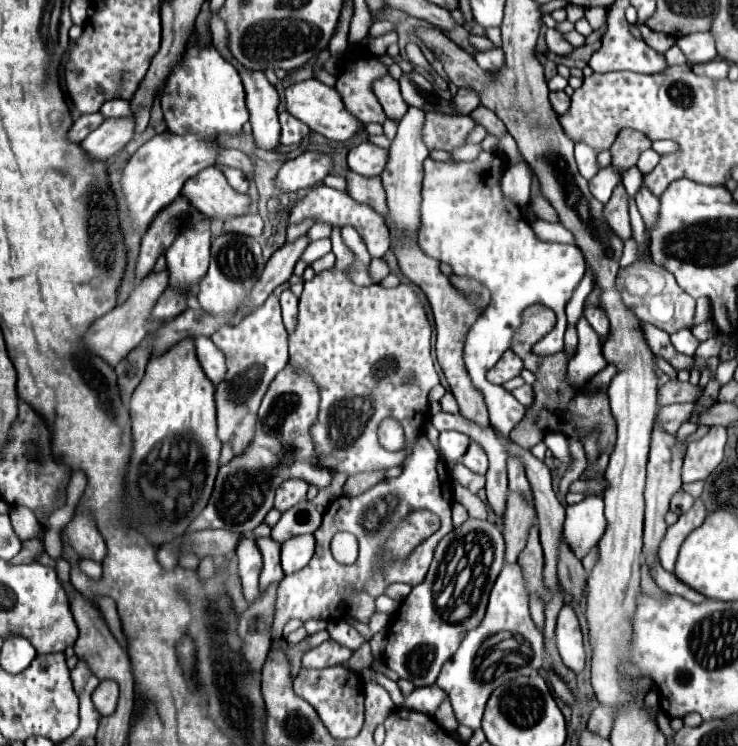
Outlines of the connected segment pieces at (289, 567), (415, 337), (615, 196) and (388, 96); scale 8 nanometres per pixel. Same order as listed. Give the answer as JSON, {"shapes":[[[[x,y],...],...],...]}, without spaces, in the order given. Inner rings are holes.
{"shapes":[[[[301,534],[297,538],[289,538],[281,546],[281,564],[285,574],[293,574],[309,564],[315,552],[315,538],[313,534]]],[[[337,228],[337,230],[333,230],[333,232],[331,232],[331,242],[333,242],[333,254],[335,254],[335,256],[337,256],[337,260],[335,260],[335,266],[333,266],[333,268],[331,268],[331,270],[325,270],[325,272],[319,272],[319,274],[315,274],[315,278],[313,278],[313,280],[309,280],[309,282],[305,282],[305,290],[303,290],[303,294],[301,294],[301,298],[299,298],[299,324],[297,324],[297,330],[295,330],[295,334],[291,334],[291,336],[289,336],[289,362],[291,362],[291,366],[295,366],[295,368],[301,368],[301,370],[307,370],[307,372],[309,372],[309,374],[311,374],[311,376],[313,376],[313,378],[315,378],[315,382],[317,382],[317,384],[319,384],[319,388],[321,388],[321,406],[319,406],[319,416],[317,416],[317,422],[315,422],[315,426],[313,426],[313,430],[311,430],[311,436],[313,436],[313,440],[315,440],[315,450],[317,450],[317,458],[319,458],[319,464],[321,464],[321,466],[327,466],[327,468],[331,468],[331,470],[333,470],[333,472],[345,472],[345,474],[349,474],[349,476],[351,476],[351,474],[357,474],[357,472],[367,472],[367,470],[381,470],[381,468],[393,468],[393,466],[399,466],[399,464],[401,464],[401,462],[403,462],[403,458],[405,458],[405,454],[407,454],[407,452],[409,452],[409,446],[411,446],[411,444],[413,444],[413,442],[415,442],[415,440],[417,440],[417,438],[419,438],[419,436],[421,436],[421,430],[425,430],[425,424],[427,424],[427,418],[429,418],[429,408],[427,408],[427,404],[429,404],[429,400],[427,400],[427,396],[429,396],[429,392],[431,392],[431,388],[433,388],[433,386],[435,386],[435,384],[439,384],[439,374],[437,374],[437,372],[435,372],[435,366],[433,366],[433,358],[431,358],[431,342],[429,342],[429,340],[431,340],[431,324],[429,324],[429,320],[427,320],[427,314],[425,314],[425,308],[423,308],[423,304],[421,304],[421,300],[419,300],[419,296],[417,296],[417,294],[415,294],[415,292],[413,292],[413,288],[411,288],[411,286],[409,286],[409,284],[399,284],[399,286],[397,286],[397,288],[383,288],[383,286],[357,286],[357,284],[353,284],[353,282],[351,282],[351,278],[349,278],[349,266],[351,266],[351,264],[353,264],[353,252],[351,252],[351,250],[349,250],[349,248],[347,248],[347,246],[345,246],[345,242],[343,242],[343,238],[341,238],[341,230],[339,230],[339,228]],[[387,416],[393,416],[393,418],[397,418],[397,420],[399,420],[399,422],[401,422],[401,424],[403,424],[403,428],[405,428],[405,436],[407,436],[407,444],[409,444],[409,446],[407,446],[407,448],[405,448],[405,450],[399,450],[399,452],[387,452],[387,450],[385,450],[385,448],[383,448],[383,446],[381,446],[381,444],[379,444],[379,440],[377,440],[377,426],[379,426],[379,422],[381,422],[381,420],[383,420],[383,418],[387,418]]],[[[617,186],[617,190],[613,190],[611,200],[605,206],[605,218],[609,222],[609,226],[615,230],[617,236],[621,236],[623,240],[627,240],[631,236],[631,224],[629,224],[629,204],[627,204],[629,196],[625,192],[625,186]]],[[[385,76],[385,78],[377,80],[373,88],[375,88],[375,96],[379,98],[379,102],[381,102],[387,118],[393,120],[393,122],[399,122],[403,118],[403,114],[407,112],[407,108],[409,108],[405,104],[403,96],[401,96],[399,82],[393,80],[391,76]]]]}

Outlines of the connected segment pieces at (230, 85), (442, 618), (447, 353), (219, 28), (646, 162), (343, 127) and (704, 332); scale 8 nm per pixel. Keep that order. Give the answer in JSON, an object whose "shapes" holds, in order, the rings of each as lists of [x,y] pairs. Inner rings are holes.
{"shapes":[[[[195,34],[189,36],[189,46],[185,48],[181,62],[173,66],[163,82],[163,88],[157,94],[161,98],[167,128],[173,134],[199,132],[205,136],[235,136],[249,120],[249,110],[245,106],[245,88],[241,84],[239,72],[227,60],[223,60],[213,44],[199,44]]],[[[469,518],[459,528],[445,534],[435,546],[425,582],[413,586],[395,612],[387,636],[389,644],[383,654],[385,664],[397,672],[399,678],[413,682],[417,688],[435,684],[443,662],[457,652],[465,634],[483,620],[489,592],[503,564],[505,540],[501,538],[501,526]]],[[[397,246],[397,262],[401,272],[415,282],[427,296],[431,308],[433,308],[433,316],[435,316],[435,330],[437,330],[437,344],[435,344],[435,352],[437,352],[437,360],[439,366],[449,382],[449,388],[453,392],[453,396],[457,398],[459,410],[465,418],[481,424],[481,426],[489,426],[489,418],[487,418],[487,406],[485,400],[481,398],[481,392],[473,386],[465,364],[463,364],[463,346],[465,346],[465,334],[469,332],[469,328],[473,326],[473,322],[481,316],[481,308],[477,306],[477,296],[473,294],[473,298],[465,298],[465,294],[457,294],[457,290],[453,290],[449,278],[439,270],[439,262],[429,258],[419,246]]],[[[213,16],[213,18],[211,18],[211,34],[213,34],[213,42],[215,42],[215,46],[219,48],[219,52],[221,52],[227,60],[233,62],[231,52],[229,52],[229,48],[227,48],[227,28],[225,28],[225,22],[223,22],[219,16]]],[[[645,150],[643,154],[641,154],[641,158],[639,158],[639,162],[637,162],[637,168],[639,168],[639,172],[645,176],[645,174],[649,174],[657,164],[659,164],[659,154],[655,152],[655,150]]],[[[317,78],[297,82],[285,90],[285,100],[287,100],[287,112],[305,122],[313,132],[327,136],[329,140],[345,142],[349,140],[357,130],[359,130],[359,120],[345,110],[345,104],[341,96],[337,94],[335,88],[319,82]]],[[[707,320],[707,322],[703,322],[703,324],[697,324],[691,332],[703,342],[703,340],[707,340],[707,338],[711,338],[711,336],[717,334],[717,326],[715,326],[711,320]]]]}

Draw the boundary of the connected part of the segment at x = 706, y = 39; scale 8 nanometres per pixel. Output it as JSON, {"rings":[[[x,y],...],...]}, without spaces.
{"rings":[[[697,32],[697,34],[689,34],[685,38],[679,38],[677,46],[687,56],[689,66],[699,64],[699,62],[709,62],[709,60],[717,58],[715,38],[713,38],[711,32]]]}

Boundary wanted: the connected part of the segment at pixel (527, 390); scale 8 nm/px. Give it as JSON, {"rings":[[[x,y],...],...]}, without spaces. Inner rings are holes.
{"rings":[[[525,384],[525,386],[521,386],[521,388],[515,388],[511,394],[513,394],[523,406],[531,406],[531,404],[533,404],[533,388],[531,388],[529,384]]]}

